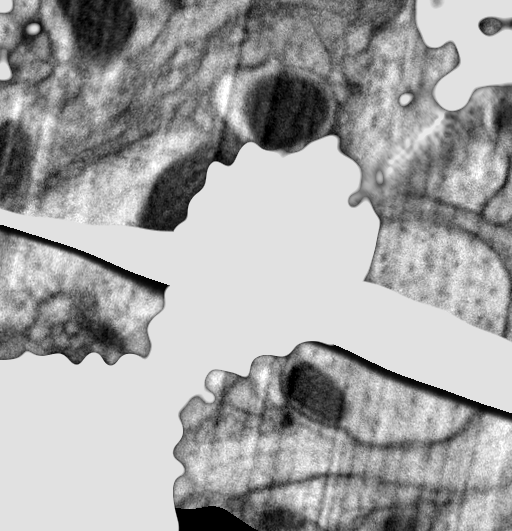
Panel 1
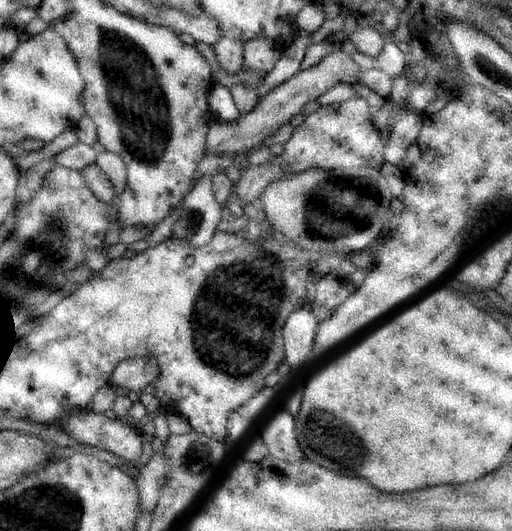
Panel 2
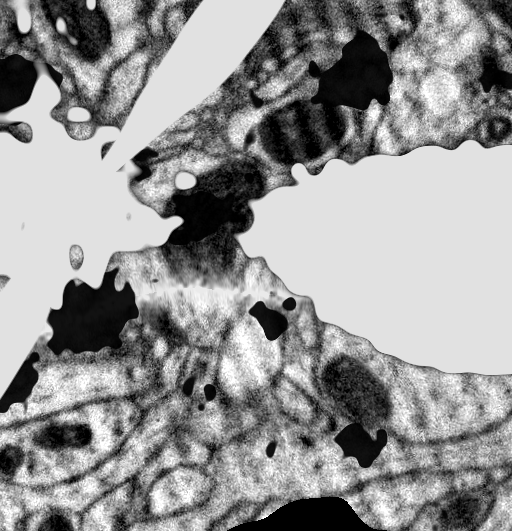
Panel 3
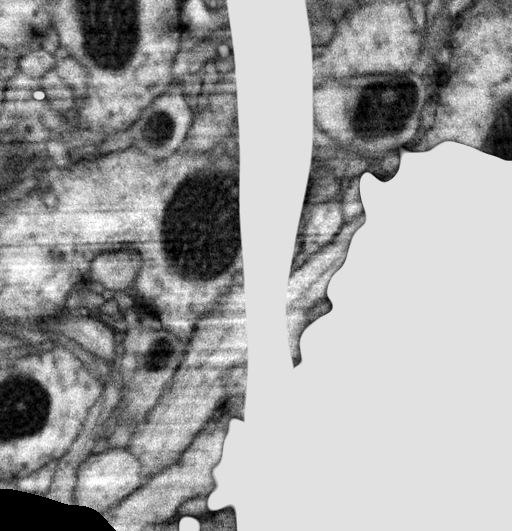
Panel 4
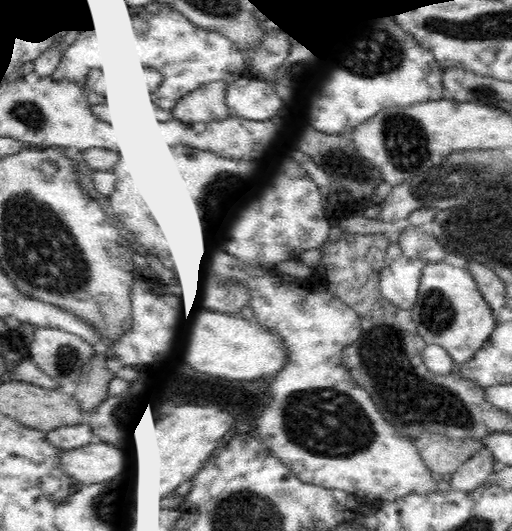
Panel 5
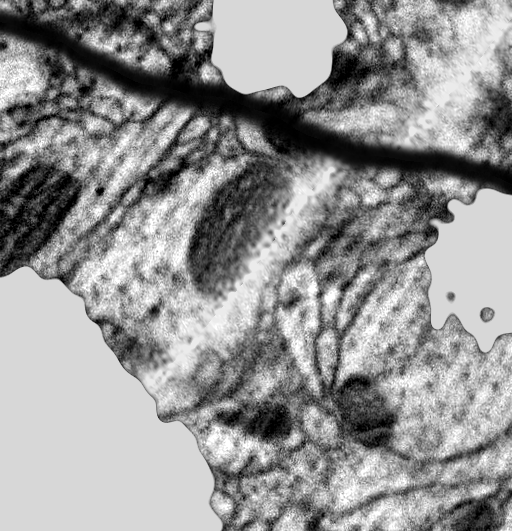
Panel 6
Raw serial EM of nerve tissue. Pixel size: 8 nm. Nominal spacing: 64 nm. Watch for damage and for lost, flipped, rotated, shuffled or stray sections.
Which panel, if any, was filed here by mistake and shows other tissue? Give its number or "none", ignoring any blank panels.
5

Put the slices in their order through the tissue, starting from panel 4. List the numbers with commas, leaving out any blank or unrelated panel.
4, 2, 1, 3, 6

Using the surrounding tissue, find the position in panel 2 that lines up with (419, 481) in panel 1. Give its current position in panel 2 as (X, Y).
(447, 524)

